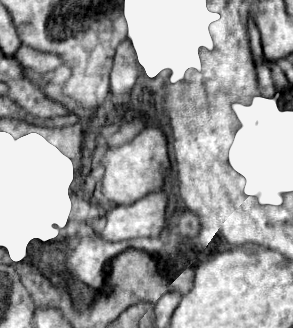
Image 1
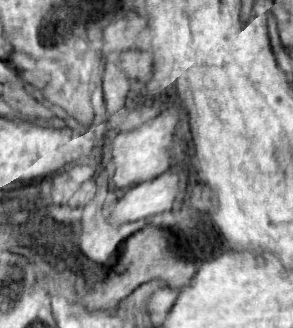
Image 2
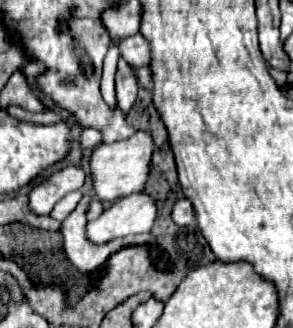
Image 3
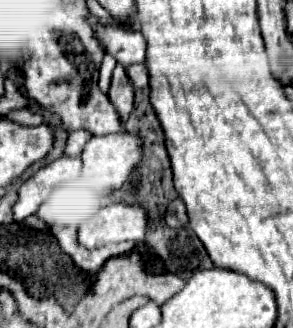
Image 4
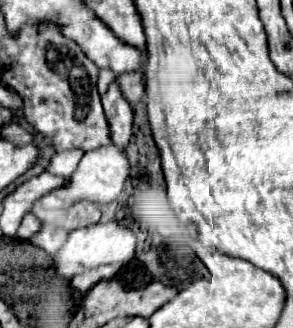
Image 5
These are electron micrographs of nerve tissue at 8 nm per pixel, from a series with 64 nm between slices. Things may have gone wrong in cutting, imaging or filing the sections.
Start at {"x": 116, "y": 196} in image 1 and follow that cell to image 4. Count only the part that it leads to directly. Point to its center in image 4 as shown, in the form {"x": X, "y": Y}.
{"x": 108, "y": 160}

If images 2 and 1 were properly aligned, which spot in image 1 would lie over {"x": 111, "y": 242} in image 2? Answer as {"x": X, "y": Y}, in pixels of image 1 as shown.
{"x": 97, "y": 261}

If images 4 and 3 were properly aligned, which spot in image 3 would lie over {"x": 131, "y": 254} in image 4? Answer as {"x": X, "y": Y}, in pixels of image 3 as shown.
{"x": 129, "y": 254}

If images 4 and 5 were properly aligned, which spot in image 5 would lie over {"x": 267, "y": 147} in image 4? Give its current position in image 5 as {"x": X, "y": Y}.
{"x": 274, "y": 126}

